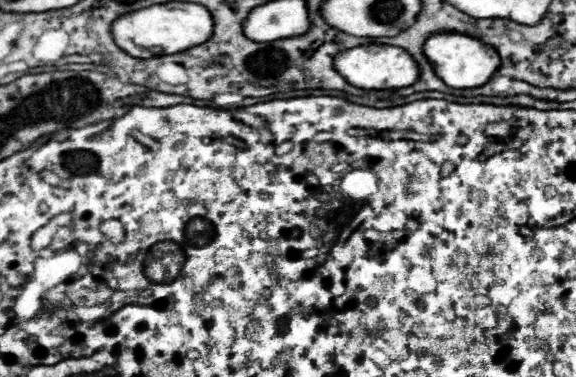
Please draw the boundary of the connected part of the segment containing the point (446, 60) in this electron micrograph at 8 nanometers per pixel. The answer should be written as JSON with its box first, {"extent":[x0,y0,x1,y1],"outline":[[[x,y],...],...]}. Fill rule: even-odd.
{"extent":[424,32,498,88],"outline":[[[434,32],[424,42],[424,56],[432,64],[438,78],[442,78],[450,88],[476,88],[490,80],[498,70],[498,52],[478,38],[458,32]]]}

